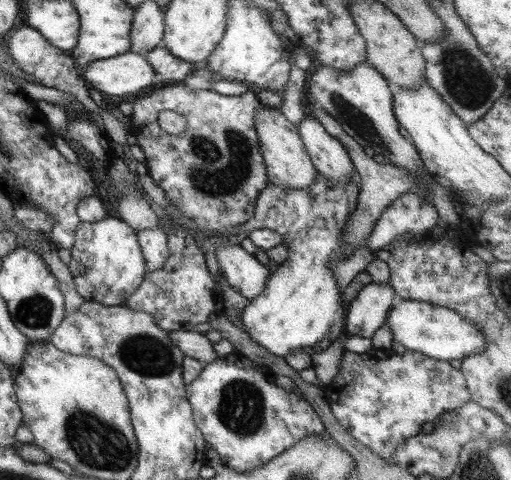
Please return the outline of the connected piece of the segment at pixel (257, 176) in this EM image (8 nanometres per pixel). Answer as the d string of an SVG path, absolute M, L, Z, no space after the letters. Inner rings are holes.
M185 83L153 89L133 104L128 126L130 134L137 139L136 144L145 153L147 175L167 194L168 201L202 231L223 233L247 222L253 216L259 194L270 184L255 129L255 110L259 106L263 104L257 98L257 90L228 96L211 90L191 89ZM167 110L185 115L187 128L183 134L171 135L161 129L157 117L161 111Z

